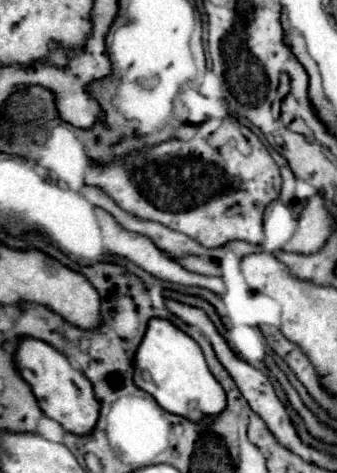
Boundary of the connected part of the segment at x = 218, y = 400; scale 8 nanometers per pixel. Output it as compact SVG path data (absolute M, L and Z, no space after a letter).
M161 318L151 320L135 354L135 384L149 392L163 410L191 422L201 422L205 416L219 416L227 406L225 390L209 372L199 344Z

